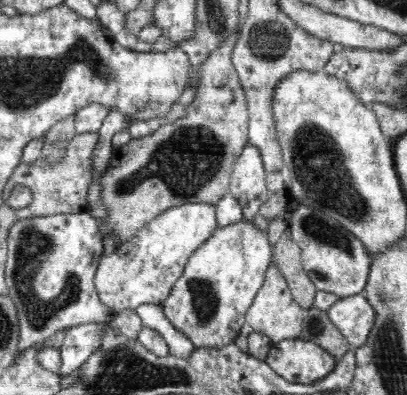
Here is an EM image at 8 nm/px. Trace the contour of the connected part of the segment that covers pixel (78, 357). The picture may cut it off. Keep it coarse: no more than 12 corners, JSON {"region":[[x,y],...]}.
{"region":[[107,322],[66,328],[58,349],[60,378],[75,373]]}

